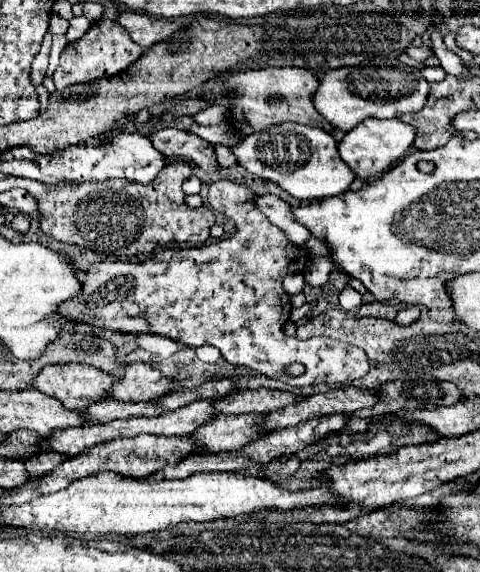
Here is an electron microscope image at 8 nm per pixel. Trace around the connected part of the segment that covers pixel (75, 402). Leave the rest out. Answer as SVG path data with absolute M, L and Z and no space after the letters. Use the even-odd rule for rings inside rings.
M55 364L55 366L45 366L33 380L33 388L61 400L65 408L73 410L85 410L89 404L95 404L111 394L111 386L117 382L115 376L101 372L93 366L87 364Z

